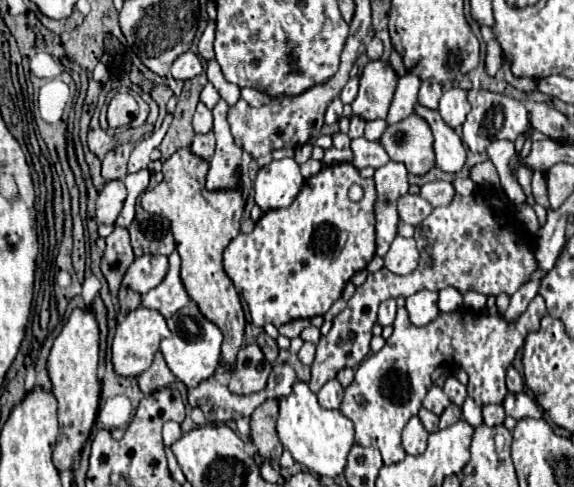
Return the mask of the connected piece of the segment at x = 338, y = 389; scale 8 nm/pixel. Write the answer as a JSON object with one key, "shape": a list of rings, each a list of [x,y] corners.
{"shape":[[[330,379],[320,391],[318,391],[318,403],[326,409],[338,409],[344,397],[344,387],[338,379]]]}

